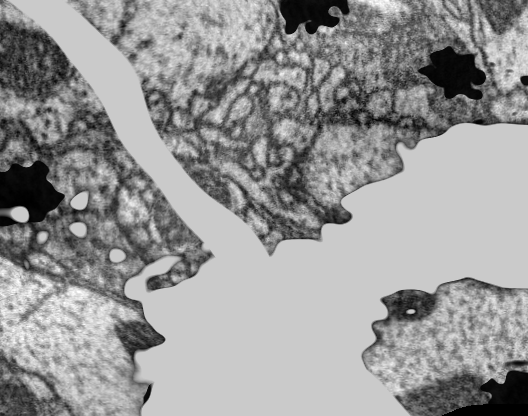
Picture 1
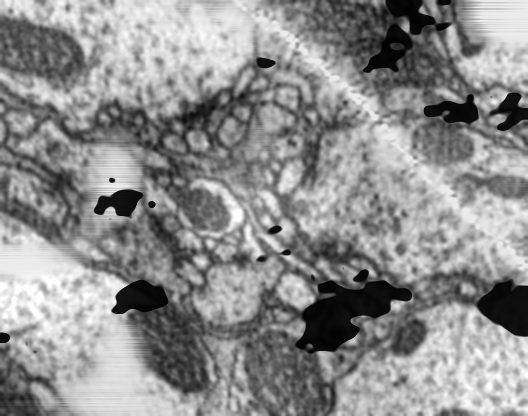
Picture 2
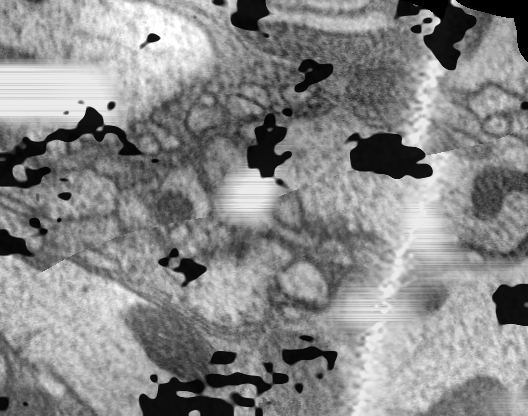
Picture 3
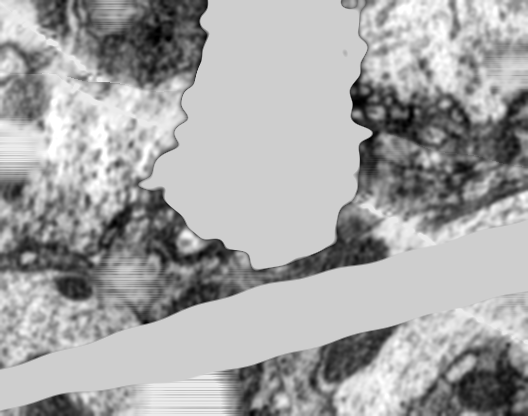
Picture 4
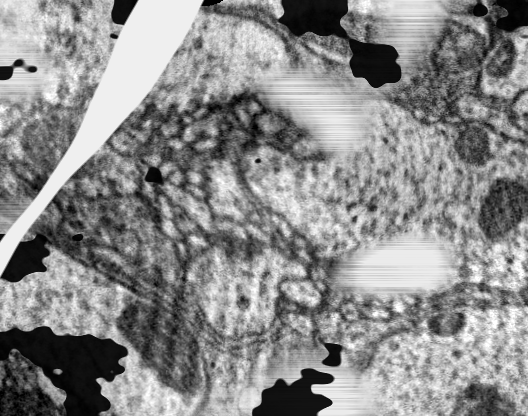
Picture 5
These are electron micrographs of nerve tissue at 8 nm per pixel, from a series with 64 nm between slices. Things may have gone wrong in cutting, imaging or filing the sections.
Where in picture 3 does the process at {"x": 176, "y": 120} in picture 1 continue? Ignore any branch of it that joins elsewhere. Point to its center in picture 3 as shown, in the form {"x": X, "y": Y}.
{"x": 146, "y": 145}

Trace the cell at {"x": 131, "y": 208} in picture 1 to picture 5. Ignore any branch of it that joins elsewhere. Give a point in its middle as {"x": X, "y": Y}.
{"x": 239, "y": 288}

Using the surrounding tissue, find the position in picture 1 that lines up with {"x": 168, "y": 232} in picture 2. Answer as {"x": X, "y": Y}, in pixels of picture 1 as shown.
{"x": 140, "y": 248}

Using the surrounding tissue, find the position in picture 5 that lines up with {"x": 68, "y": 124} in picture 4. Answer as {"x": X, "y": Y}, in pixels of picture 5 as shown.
{"x": 435, "y": 175}

